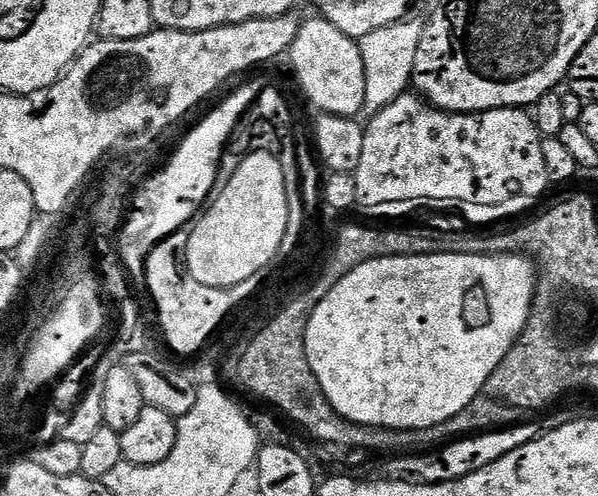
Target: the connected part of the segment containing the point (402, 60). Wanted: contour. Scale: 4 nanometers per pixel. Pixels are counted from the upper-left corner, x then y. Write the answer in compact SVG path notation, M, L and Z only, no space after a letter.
M417 19L400 21L391 27L379 27L379 31L371 31L371 35L360 38L363 55L363 71L367 75L367 91L365 92L366 114L372 115L383 111L387 103L395 103L410 88L415 67L415 51L419 51L422 22Z

